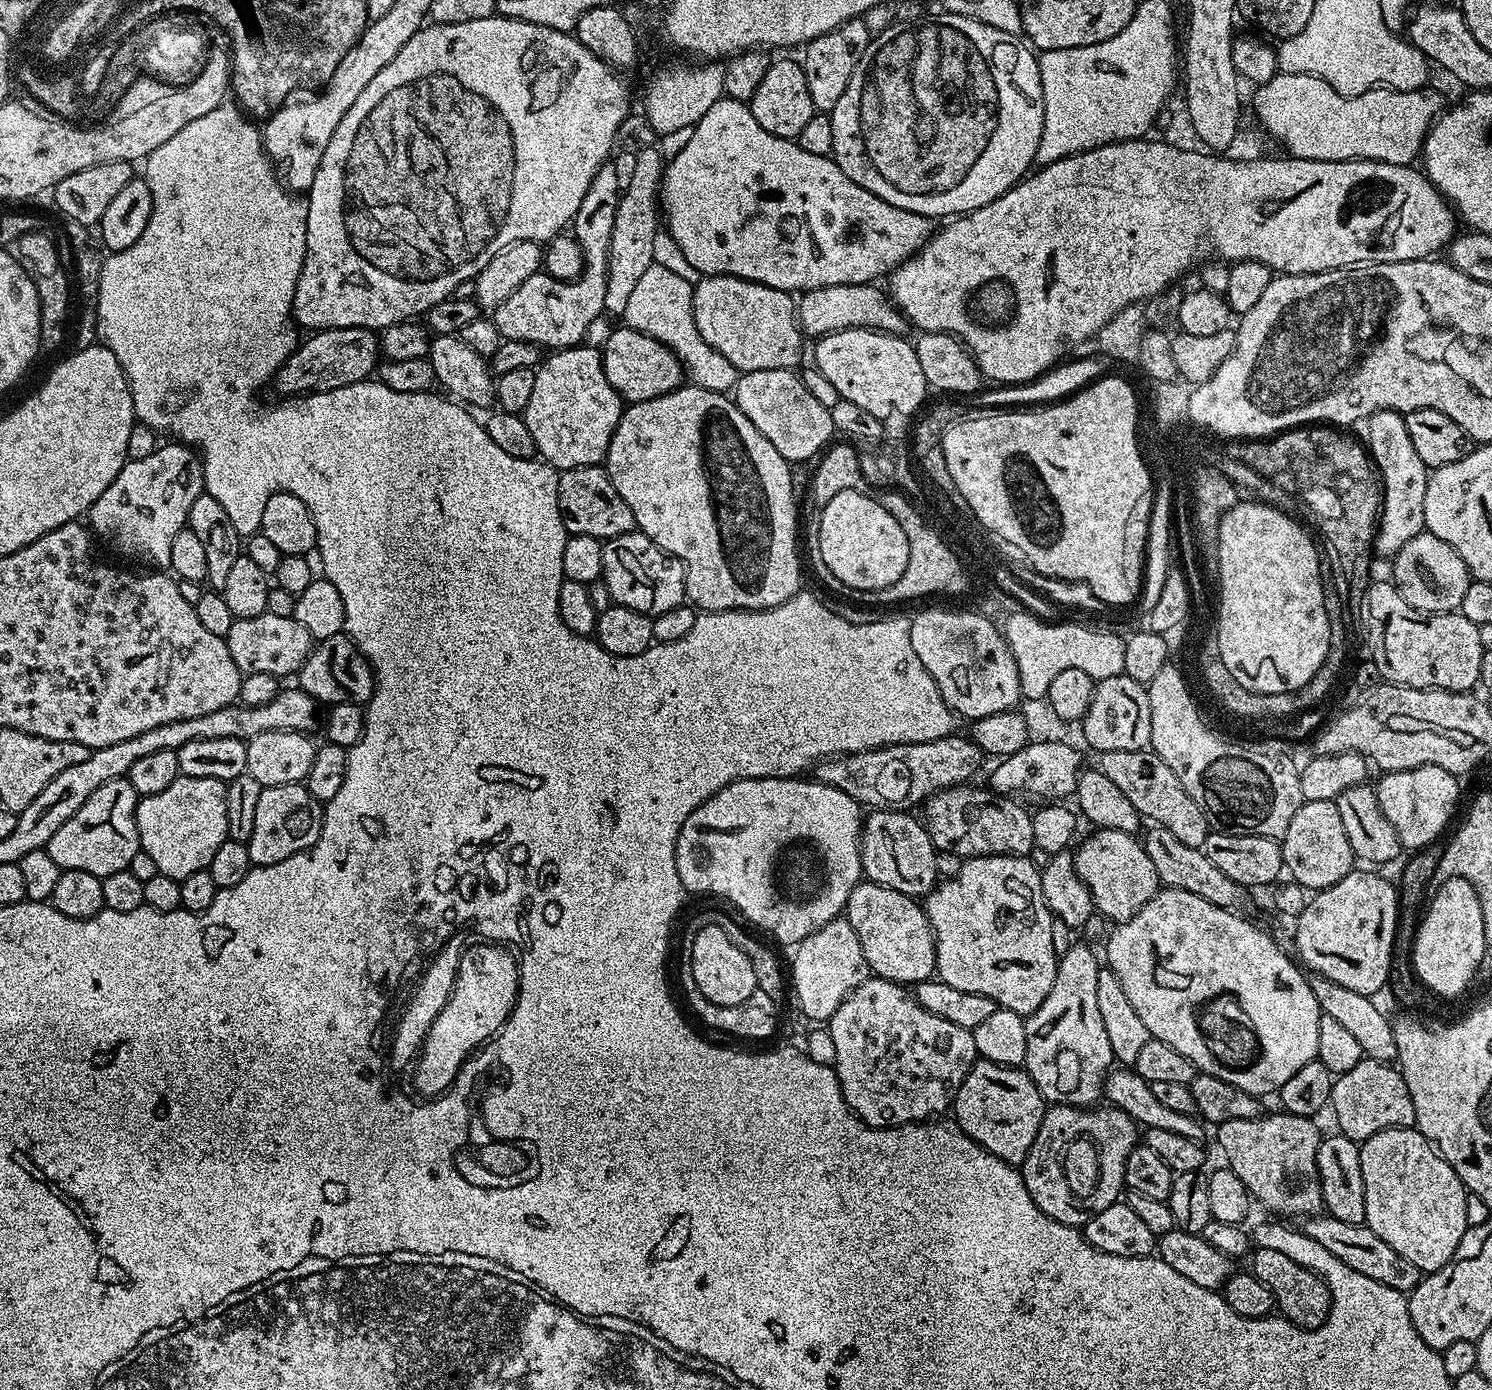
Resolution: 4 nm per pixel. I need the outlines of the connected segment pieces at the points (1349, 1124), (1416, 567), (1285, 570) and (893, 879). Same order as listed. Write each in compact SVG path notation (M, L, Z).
M1360 1060L1354 1070L1346 1070L1346 1074L1335 1077L1332 1086L1330 1112L1336 1115L1339 1135L1363 1142L1387 1128L1413 1127L1418 1117L1412 1093L1413 1089L1400 1075L1399 1067L1383 1060Z
M1427 530L1418 533L1391 561L1391 583L1395 584L1398 594L1414 606L1419 612L1455 612L1459 609L1462 597L1466 594L1466 586L1470 582L1468 567L1462 558L1458 558L1458 550L1433 532Z
M1245 499L1233 506L1223 516L1218 526L1218 556L1216 572L1220 576L1220 613L1216 616L1214 631L1218 640L1218 650L1222 654L1222 662L1226 662L1226 670L1238 678L1238 686L1246 686L1246 690L1254 690L1254 694L1286 694L1297 692L1323 666L1330 646L1330 622L1326 618L1326 606L1322 598L1322 586L1325 581L1320 577L1322 572L1322 556L1318 544L1311 540L1294 521L1288 517L1287 511L1272 508L1268 504L1260 504L1256 500Z
M904 810L869 811L862 824L860 867L863 875L876 884L890 886L890 890L898 890L913 898L923 898L938 883L938 853L927 827L917 817L916 820Z

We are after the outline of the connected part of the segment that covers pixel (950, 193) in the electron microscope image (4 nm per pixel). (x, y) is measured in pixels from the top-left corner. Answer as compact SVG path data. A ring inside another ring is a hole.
M943 10L937 12L937 16L921 19L915 27L905 27L905 32L896 32L895 27L884 28L869 39L866 54L862 54L854 74L850 74L850 83L846 85L842 98L838 98L838 106L834 106L830 114L834 126L831 159L836 161L846 178L858 182L858 186L870 190L870 194L890 202L890 206L898 206L902 210L910 210L929 218L955 218L994 202L994 198L1006 194L1029 175L1044 125L1042 78L1037 53L1027 43L1019 44L1013 33L994 30L994 26L986 26L971 16L959 16Z

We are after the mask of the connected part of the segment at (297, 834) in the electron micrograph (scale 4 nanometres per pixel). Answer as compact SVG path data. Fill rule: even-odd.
M303 784L261 787L252 808L252 833L246 836L253 865L277 864L318 842L324 825L324 804Z

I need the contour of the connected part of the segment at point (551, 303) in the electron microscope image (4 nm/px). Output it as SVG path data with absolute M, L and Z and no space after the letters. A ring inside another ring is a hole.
M609 162L594 174L594 182L590 182L590 190L586 190L584 208L592 208L592 237L583 241L584 245L584 273L577 280L556 280L547 272L541 270L535 272L502 306L498 306L491 313L490 318L496 323L496 329L500 331L505 340L517 340L518 342L530 342L539 344L544 350L559 350L562 348L575 348L580 340L592 328L592 323L605 311L605 295L608 282L608 259L610 258L611 235L614 231L615 210L619 205L622 191L622 176L616 173L615 163Z

